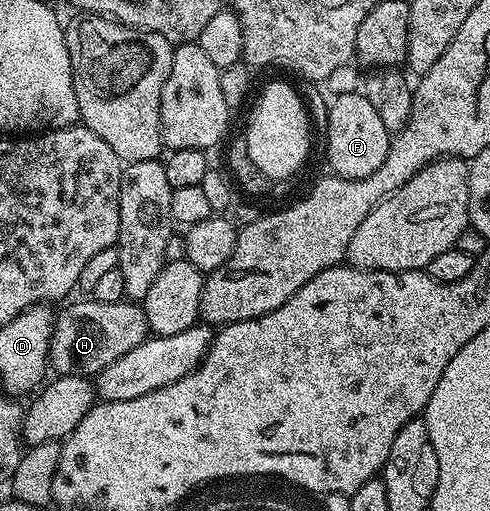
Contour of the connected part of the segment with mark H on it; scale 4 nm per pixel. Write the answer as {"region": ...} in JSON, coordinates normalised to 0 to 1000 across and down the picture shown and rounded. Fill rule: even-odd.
{"region":[[[171,581],[165,593],[141,591],[131,611],[120,611],[106,658],[106,681],[98,687],[104,724],[116,736],[202,734],[224,706],[241,706],[265,691],[273,675],[290,675],[306,650],[294,628],[294,605],[284,591],[210,593],[186,581]]]}

